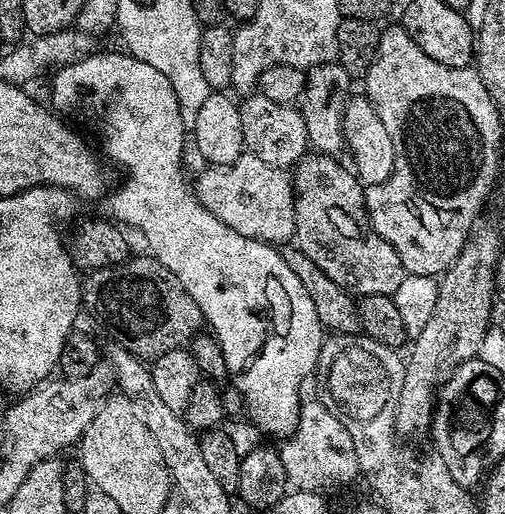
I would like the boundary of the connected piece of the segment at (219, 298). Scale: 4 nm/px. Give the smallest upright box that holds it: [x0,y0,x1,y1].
[51,51,326,438]

